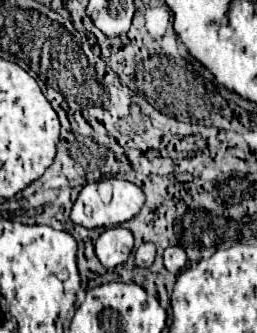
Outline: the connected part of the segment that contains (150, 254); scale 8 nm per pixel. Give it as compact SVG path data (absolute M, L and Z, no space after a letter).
M150 242L142 244L142 246L136 250L136 266L148 268L148 266L152 266L154 258L156 258L156 248L154 248L154 244L150 244Z

